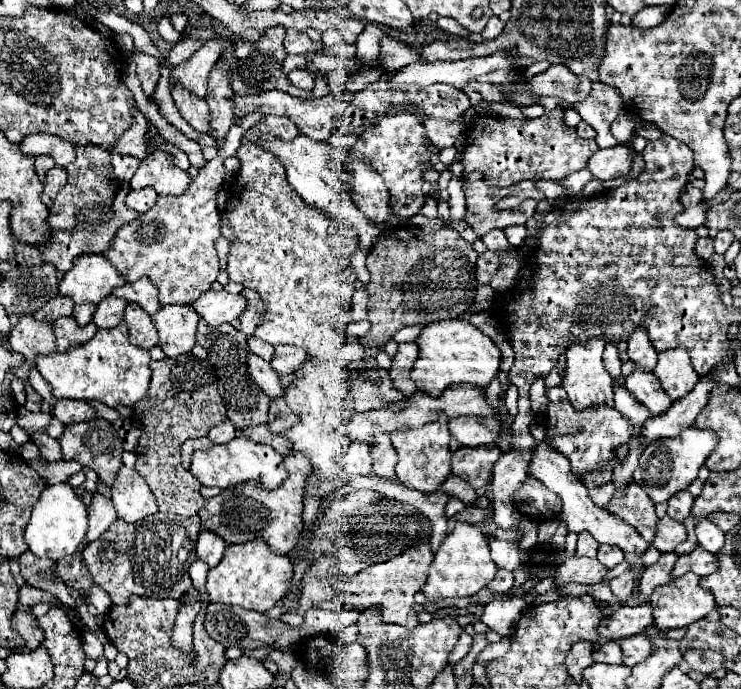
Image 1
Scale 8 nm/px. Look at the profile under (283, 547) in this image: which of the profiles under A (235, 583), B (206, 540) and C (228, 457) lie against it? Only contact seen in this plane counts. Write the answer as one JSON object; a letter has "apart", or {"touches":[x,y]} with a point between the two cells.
{"A":{"touches":[264,541]},"B":{"touches":[217,534]},"C":{"touches":[263,484]}}

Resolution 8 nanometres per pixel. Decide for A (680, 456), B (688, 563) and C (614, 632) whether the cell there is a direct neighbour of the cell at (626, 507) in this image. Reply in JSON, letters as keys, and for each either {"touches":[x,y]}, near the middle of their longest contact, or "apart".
{"A":{"touches":[645,492]},"B":"apart","C":"apart"}

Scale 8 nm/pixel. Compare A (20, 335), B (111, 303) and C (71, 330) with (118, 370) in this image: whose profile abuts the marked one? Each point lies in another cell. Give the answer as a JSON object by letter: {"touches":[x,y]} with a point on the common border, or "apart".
{"A":{"touches":[41,353]},"B":{"touches":[111,327]},"C":{"touches":[79,343]}}

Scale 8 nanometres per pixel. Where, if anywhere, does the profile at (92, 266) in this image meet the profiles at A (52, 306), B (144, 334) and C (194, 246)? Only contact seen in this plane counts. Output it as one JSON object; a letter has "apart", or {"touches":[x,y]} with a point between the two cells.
{"A":{"touches":[68,297]},"B":"apart","C":{"touches":[116,268]}}

